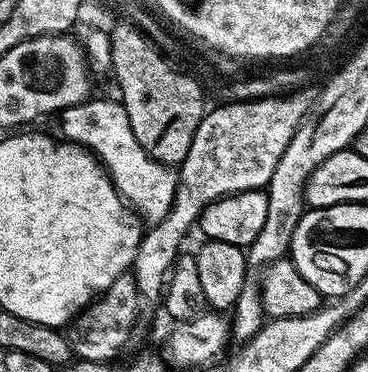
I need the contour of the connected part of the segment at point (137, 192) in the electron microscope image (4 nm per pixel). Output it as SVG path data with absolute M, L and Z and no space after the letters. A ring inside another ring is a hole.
M96 98L61 111L61 137L93 153L109 174L110 181L118 189L122 201L132 207L147 227L160 224L160 220L168 216L174 203L178 187L177 169L152 160L152 156L148 156L148 152L140 148L140 140L136 140L132 124L128 124L128 112L124 112L121 101Z

